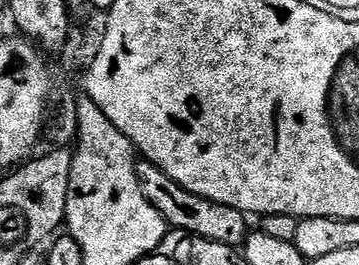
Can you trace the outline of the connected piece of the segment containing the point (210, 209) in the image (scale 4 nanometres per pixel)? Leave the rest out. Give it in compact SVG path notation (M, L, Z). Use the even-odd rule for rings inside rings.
M142 159L136 164L136 175L140 183L140 191L144 191L144 199L160 211L160 215L166 220L167 226L183 229L186 233L191 233L204 239L212 239L216 243L224 243L228 247L238 249L246 244L246 234L248 232L247 214L236 211L236 207L224 207L224 203L212 203L200 195L192 195L180 187L160 167L156 167L152 162Z

